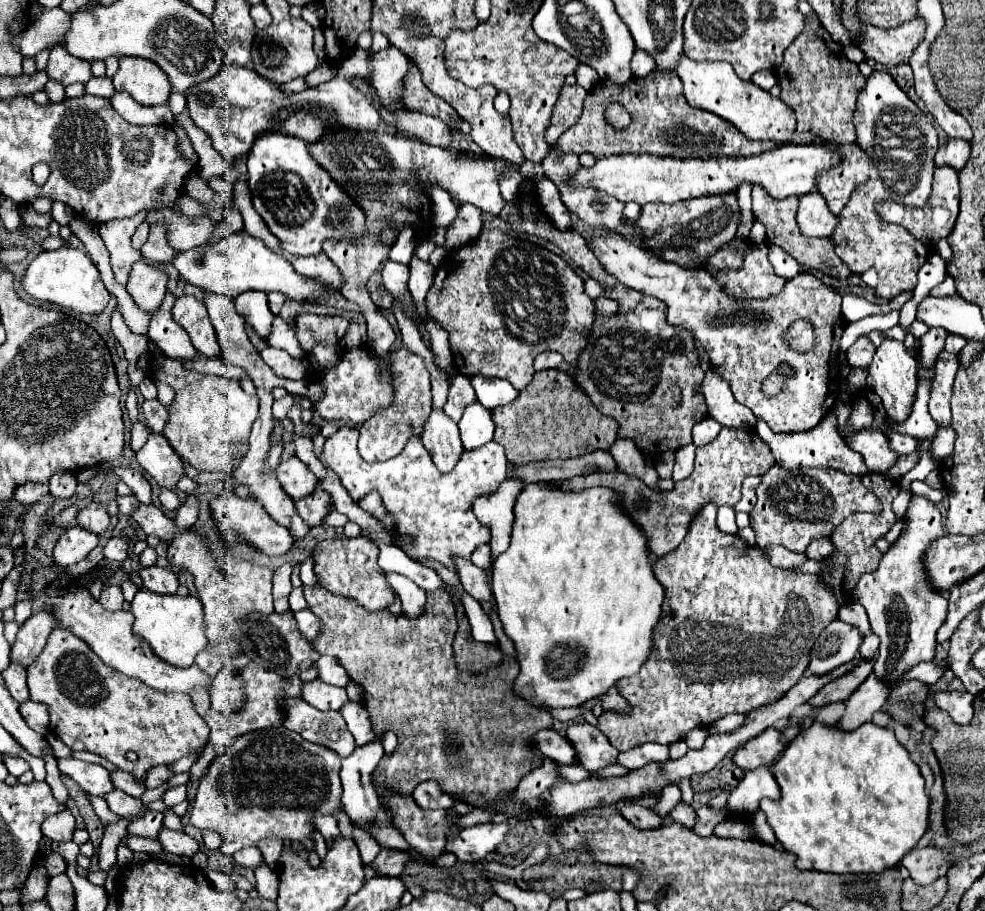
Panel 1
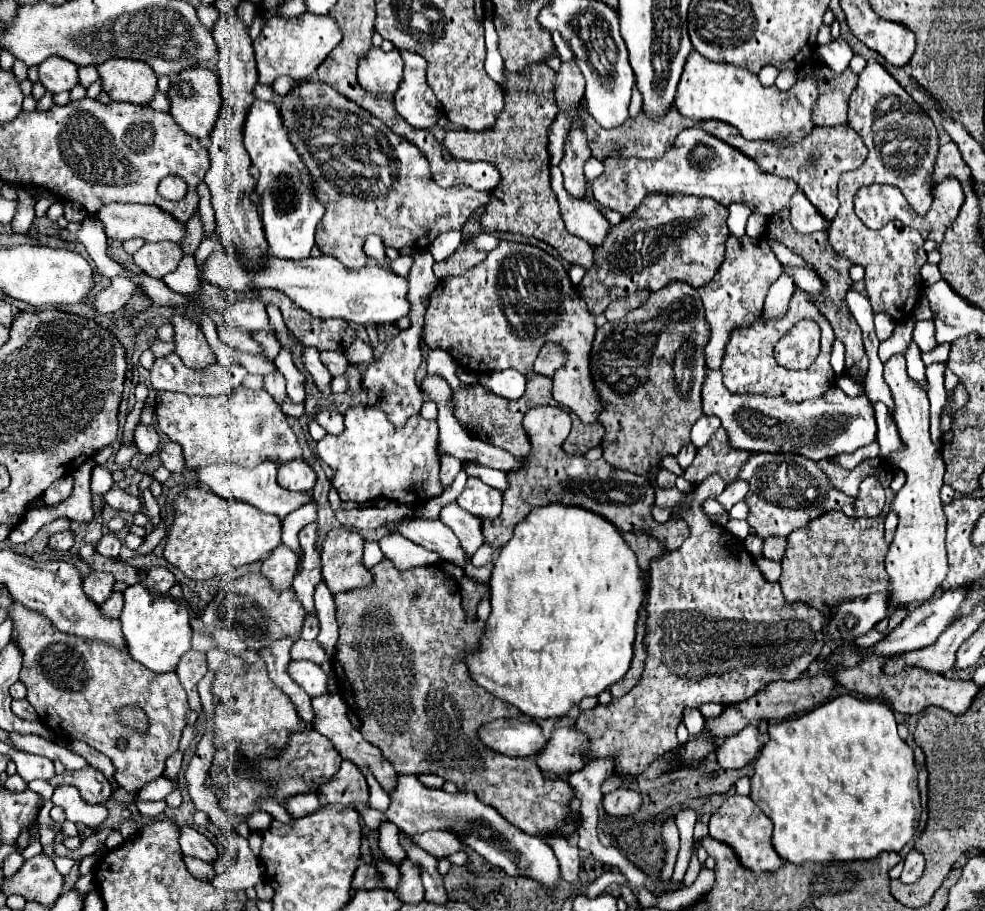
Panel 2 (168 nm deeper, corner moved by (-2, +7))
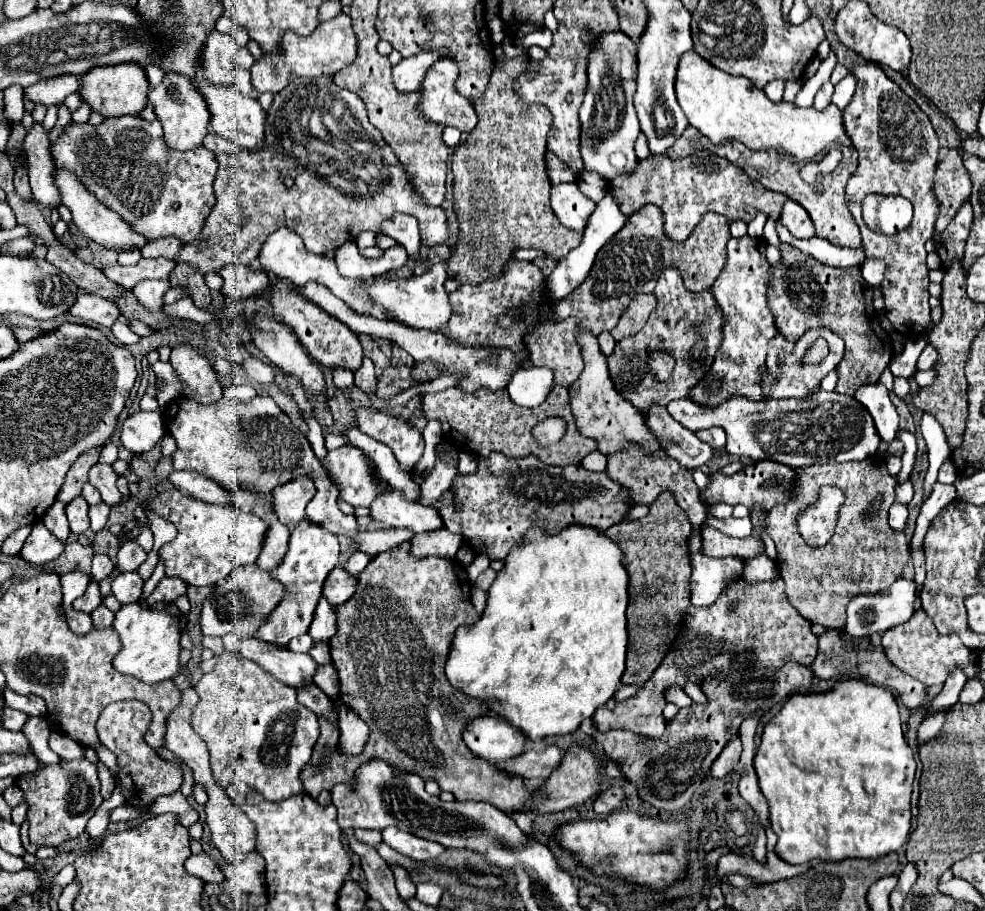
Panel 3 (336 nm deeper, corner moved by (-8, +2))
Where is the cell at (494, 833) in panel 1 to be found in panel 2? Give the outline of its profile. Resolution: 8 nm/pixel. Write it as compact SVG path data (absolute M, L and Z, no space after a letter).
M428 830L422 834L412 834L410 836L416 846L426 850L434 858L444 858L460 850L458 836L450 834L448 830Z

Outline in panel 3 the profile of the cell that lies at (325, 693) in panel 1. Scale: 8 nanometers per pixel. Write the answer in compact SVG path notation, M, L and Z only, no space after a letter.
M256 637L242 641L240 653L246 659L256 661L260 667L272 673L278 681L294 689L302 689L304 685L314 683L318 665L306 653L294 653L290 649L272 647L268 643L260 643Z

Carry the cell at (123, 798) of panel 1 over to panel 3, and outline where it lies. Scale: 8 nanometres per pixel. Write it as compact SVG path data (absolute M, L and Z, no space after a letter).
M88 759L62 761L60 765L42 767L32 779L18 779L18 785L26 793L26 803L30 805L30 843L58 847L68 839L76 839L84 833L88 819L102 805L100 779L96 767Z

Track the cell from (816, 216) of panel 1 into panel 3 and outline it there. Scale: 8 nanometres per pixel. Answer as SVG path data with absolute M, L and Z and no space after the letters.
M788 199L788 201L784 203L784 211L782 211L782 215L780 215L780 221L782 221L782 223L788 227L788 231L790 231L794 237L798 237L798 239L810 239L810 237L816 235L814 223L812 223L808 211L806 211L802 205L798 205L796 201L792 201L792 199Z

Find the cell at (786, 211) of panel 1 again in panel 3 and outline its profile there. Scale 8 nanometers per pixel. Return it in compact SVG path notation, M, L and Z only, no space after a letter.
M782 243L780 249L782 265L780 269L774 269L772 291L768 293L776 327L792 341L796 341L808 327L832 327L832 331L846 343L846 359L838 365L840 379L836 391L854 395L858 387L876 383L892 361L894 349L888 333L880 327L878 317L874 317L872 289L866 281L862 285L860 267L830 267L786 243Z

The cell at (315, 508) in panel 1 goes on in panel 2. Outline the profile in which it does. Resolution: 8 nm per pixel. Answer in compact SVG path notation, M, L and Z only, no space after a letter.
M262 462L254 468L242 468L242 466L234 466L234 464L214 464L214 466L204 466L196 470L196 476L200 480L200 484L208 486L210 492L234 500L234 502L246 502L256 506L258 510L266 512L266 514L274 514L278 518L284 518L286 514L290 514L292 510L300 508L302 504L310 502L312 496L306 492L290 492L278 486L276 482L276 464L274 462Z

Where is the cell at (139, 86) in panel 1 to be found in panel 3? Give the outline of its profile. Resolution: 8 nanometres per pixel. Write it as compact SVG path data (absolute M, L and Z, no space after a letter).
M106 65L96 67L88 71L88 75L82 77L80 91L84 101L92 105L94 111L100 111L104 117L120 117L120 115L138 115L148 105L148 93L150 83L146 77L146 71L140 65Z

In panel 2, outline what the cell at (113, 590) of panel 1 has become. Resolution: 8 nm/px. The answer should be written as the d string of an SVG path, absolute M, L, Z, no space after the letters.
M90 572L90 576L84 578L84 590L90 600L96 604L102 604L112 594L114 576L110 572Z

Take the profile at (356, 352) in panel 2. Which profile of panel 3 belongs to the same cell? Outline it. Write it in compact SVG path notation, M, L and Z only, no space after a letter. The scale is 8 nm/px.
M364 357L362 365L356 369L356 373L354 373L354 381L356 381L356 385L358 385L362 391L366 391L366 393L374 393L374 391L376 391L374 363L372 363L368 357Z

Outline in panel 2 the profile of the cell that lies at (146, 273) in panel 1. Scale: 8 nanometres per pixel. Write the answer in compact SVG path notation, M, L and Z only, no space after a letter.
M116 276L112 278L108 288L100 290L94 296L94 308L98 310L98 314L114 314L126 304L126 300L132 296L134 290L136 290L134 282L130 282L128 278Z

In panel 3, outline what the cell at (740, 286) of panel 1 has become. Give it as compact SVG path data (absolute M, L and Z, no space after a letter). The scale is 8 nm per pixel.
M748 235L728 241L726 265L712 285L712 295L724 315L722 345L714 357L708 375L692 389L690 399L700 405L718 405L730 395L744 395L748 399L762 399L760 385L756 383L756 371L764 367L766 345L774 337L774 317L768 307L768 289L772 279L772 267L766 261L766 241L752 239Z

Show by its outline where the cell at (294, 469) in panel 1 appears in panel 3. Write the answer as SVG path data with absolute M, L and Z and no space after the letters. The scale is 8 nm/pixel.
M310 477L292 479L272 491L272 503L276 507L276 515L284 525L296 525L306 517L304 509L308 501L314 497L316 487Z

